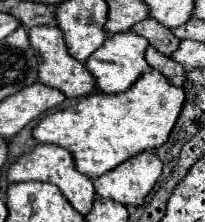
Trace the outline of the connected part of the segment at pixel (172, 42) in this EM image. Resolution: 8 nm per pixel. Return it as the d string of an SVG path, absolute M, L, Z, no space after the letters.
M151 18L135 24L131 30L137 32L139 36L145 36L151 46L155 46L159 52L163 52L167 56L171 56L175 52L175 48L179 48L179 42L181 42L169 28L165 28L163 24L159 24L157 20L151 20Z

